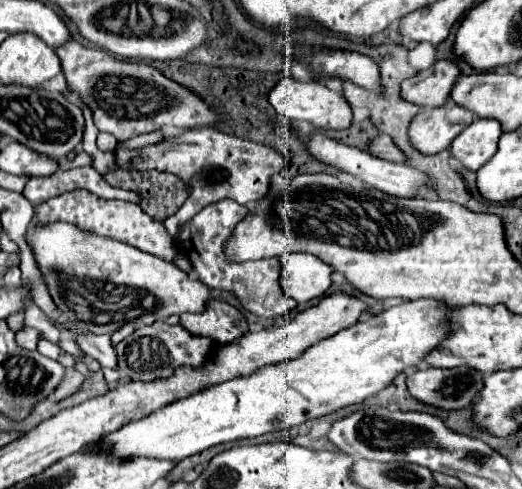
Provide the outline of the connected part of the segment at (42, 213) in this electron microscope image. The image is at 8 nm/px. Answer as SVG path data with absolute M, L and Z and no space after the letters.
M73 190L69 194L61 194L61 198L51 198L49 202L45 202L45 206L37 208L37 218L39 222L69 222L79 226L81 230L89 230L109 238L119 238L121 242L133 244L135 248L163 258L167 262L173 262L177 256L177 246L175 242L171 244L171 236L165 230L163 222L145 214L137 204L125 200L105 200L91 194L89 190Z

